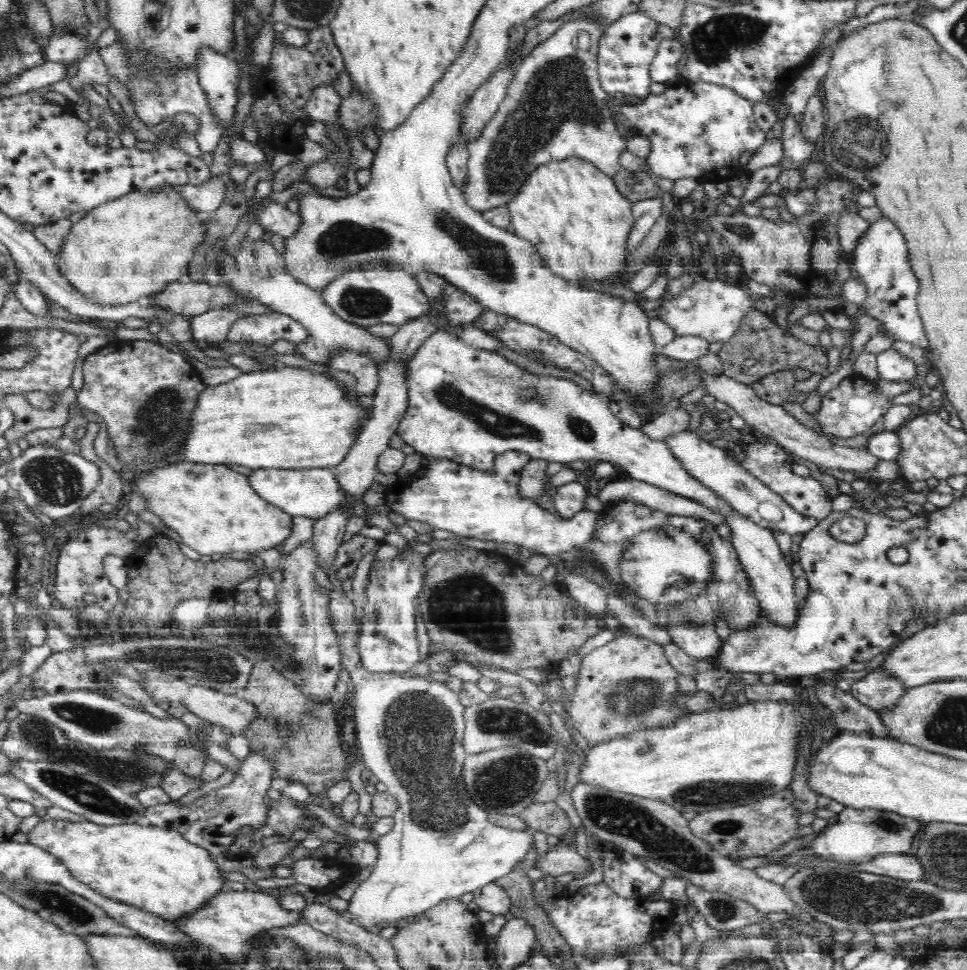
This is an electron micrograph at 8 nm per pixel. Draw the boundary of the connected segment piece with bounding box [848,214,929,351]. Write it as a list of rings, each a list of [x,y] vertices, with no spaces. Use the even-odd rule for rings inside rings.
[[[882,214],[858,238],[850,254],[850,281],[858,281],[866,289],[866,298],[860,304],[866,315],[880,322],[896,341],[909,342],[927,351],[927,340],[918,312],[919,278],[912,270],[906,239],[892,218]]]

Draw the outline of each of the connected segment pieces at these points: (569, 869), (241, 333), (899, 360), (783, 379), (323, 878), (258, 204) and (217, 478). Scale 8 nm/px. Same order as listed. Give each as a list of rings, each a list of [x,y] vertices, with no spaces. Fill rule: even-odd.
[[[559,844],[555,849],[550,850],[545,857],[539,858],[539,867],[545,874],[559,877],[564,874],[576,873],[592,874],[593,868],[590,860],[582,854],[578,854],[575,848]]]
[[[275,311],[265,314],[240,313],[238,320],[232,324],[226,341],[271,347],[278,340],[298,345],[306,338],[306,329],[302,324],[288,314]]]
[[[893,349],[876,355],[876,359],[879,376],[886,383],[908,383],[918,377],[915,363]]]
[[[778,372],[762,377],[748,386],[764,402],[781,405],[790,395],[794,394],[794,383],[796,382],[797,379],[793,372]]]
[[[307,857],[300,859],[294,866],[293,878],[300,884],[321,889],[336,880],[338,872],[334,866],[326,866],[322,860]]]
[[[272,181],[260,183],[254,187],[254,196],[250,198],[250,204],[246,201],[246,210],[256,212],[252,218],[252,225],[258,225],[265,231],[277,232],[286,237],[298,230],[298,214],[289,211],[286,206],[270,200]]]
[[[180,462],[152,474],[133,478],[130,487],[131,492],[145,495],[148,498],[146,508],[161,517],[169,528],[182,537],[186,546],[202,556],[212,555],[216,558],[230,554],[233,557],[250,557],[252,554],[260,554],[262,550],[280,549],[294,530],[294,517],[291,514],[266,502],[250,487],[245,476],[234,472],[224,463]]]

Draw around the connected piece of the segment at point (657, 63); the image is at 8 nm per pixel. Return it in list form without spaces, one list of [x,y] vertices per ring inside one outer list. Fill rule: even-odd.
[[[662,39],[656,56],[650,67],[650,74],[654,82],[667,84],[680,71],[680,64],[684,59],[683,43],[678,39]]]

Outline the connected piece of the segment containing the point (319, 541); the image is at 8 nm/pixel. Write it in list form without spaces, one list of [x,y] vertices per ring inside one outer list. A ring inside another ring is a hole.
[[[334,513],[324,517],[320,520],[315,520],[313,523],[313,535],[310,540],[312,545],[312,551],[314,551],[314,557],[316,557],[316,568],[320,568],[328,582],[330,582],[330,588],[328,588],[328,623],[336,635],[336,642],[338,643],[338,651],[340,651],[340,665],[342,668],[348,672],[350,680],[352,680],[351,687],[353,687],[353,696],[352,696],[352,706],[354,710],[353,720],[355,720],[354,728],[356,728],[357,739],[359,744],[359,752],[363,757],[365,762],[366,771],[373,773],[375,777],[387,786],[387,792],[390,793],[396,801],[398,801],[399,808],[397,812],[394,812],[393,820],[394,827],[391,832],[388,834],[378,837],[377,848],[378,851],[377,859],[375,865],[372,867],[371,876],[364,881],[357,889],[353,897],[349,901],[349,913],[352,918],[350,918],[354,923],[357,923],[360,926],[365,928],[374,929],[374,924],[378,922],[394,922],[398,918],[404,918],[404,916],[410,916],[410,914],[416,914],[416,912],[424,912],[432,906],[436,906],[438,902],[446,900],[448,898],[458,899],[462,894],[467,892],[473,892],[476,888],[484,886],[485,884],[496,883],[500,878],[504,878],[516,870],[518,866],[522,866],[522,862],[526,855],[532,848],[534,848],[534,832],[525,829],[525,830],[512,830],[510,828],[501,828],[500,826],[494,826],[490,824],[488,819],[488,812],[479,810],[477,804],[472,803],[472,800],[468,797],[466,793],[466,787],[462,782],[462,768],[463,762],[466,758],[467,752],[464,748],[462,738],[464,734],[464,713],[465,706],[461,703],[460,697],[445,683],[439,681],[430,681],[425,680],[424,678],[412,678],[410,676],[402,676],[402,673],[393,673],[393,672],[374,672],[373,670],[368,670],[361,661],[361,654],[359,651],[359,638],[360,638],[360,628],[356,624],[356,608],[354,608],[353,600],[351,594],[344,592],[342,588],[342,578],[339,578],[339,570],[336,562],[336,557],[338,556],[338,549],[342,546],[344,542],[344,535],[346,533],[346,515],[342,513]]]

